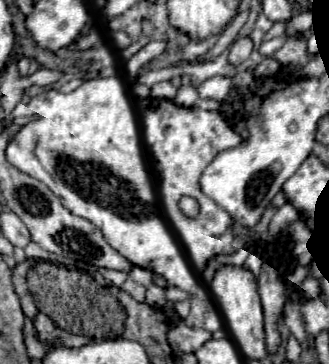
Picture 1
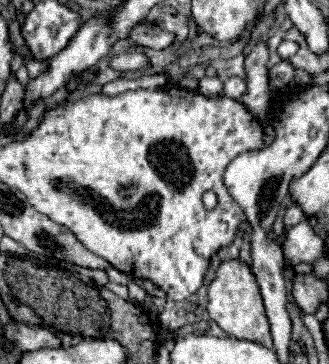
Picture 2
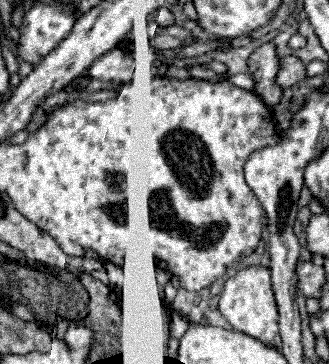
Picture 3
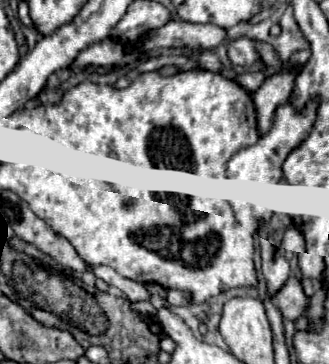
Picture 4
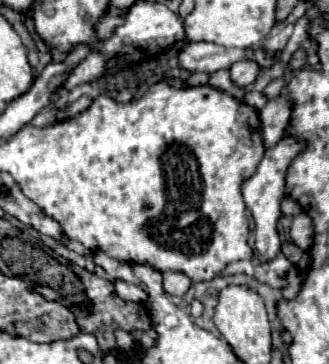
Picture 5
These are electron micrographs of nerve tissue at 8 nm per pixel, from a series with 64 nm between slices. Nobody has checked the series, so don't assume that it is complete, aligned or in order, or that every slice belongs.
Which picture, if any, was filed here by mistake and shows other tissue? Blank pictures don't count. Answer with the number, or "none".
none

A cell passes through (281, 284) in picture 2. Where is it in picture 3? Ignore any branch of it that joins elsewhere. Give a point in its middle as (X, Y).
(275, 175)

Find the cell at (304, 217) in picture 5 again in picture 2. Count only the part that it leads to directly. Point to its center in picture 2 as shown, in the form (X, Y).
(304, 245)

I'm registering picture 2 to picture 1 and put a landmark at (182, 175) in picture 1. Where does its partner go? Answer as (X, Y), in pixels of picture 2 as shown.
(205, 170)

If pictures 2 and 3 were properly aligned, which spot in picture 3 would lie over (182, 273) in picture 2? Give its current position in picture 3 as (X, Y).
(197, 267)

